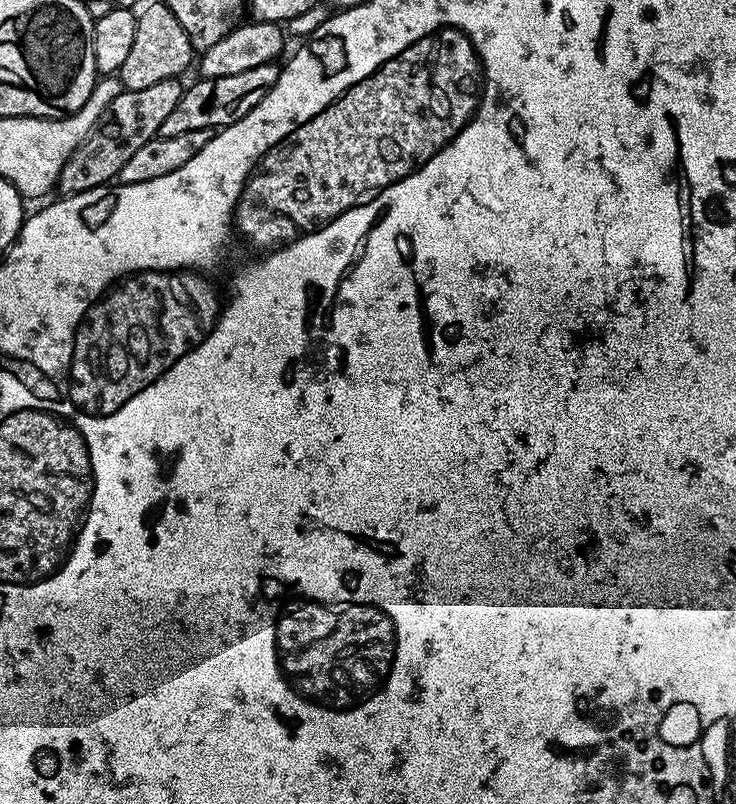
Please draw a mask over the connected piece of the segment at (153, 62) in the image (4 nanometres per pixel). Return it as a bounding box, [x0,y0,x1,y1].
[118,2,194,90]

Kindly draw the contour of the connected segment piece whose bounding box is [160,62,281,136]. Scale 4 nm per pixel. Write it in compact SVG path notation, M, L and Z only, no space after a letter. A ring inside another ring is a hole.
M273 62L254 66L254 70L242 70L242 74L226 74L222 78L205 76L197 79L197 84L189 83L184 89L178 106L174 106L166 122L162 122L160 135L186 134L186 130L202 130L203 128L219 130L228 124L238 122L238 118L250 114L250 110L254 110L254 106L258 106L258 102L266 98L274 82L278 82L280 70L281 65Z

